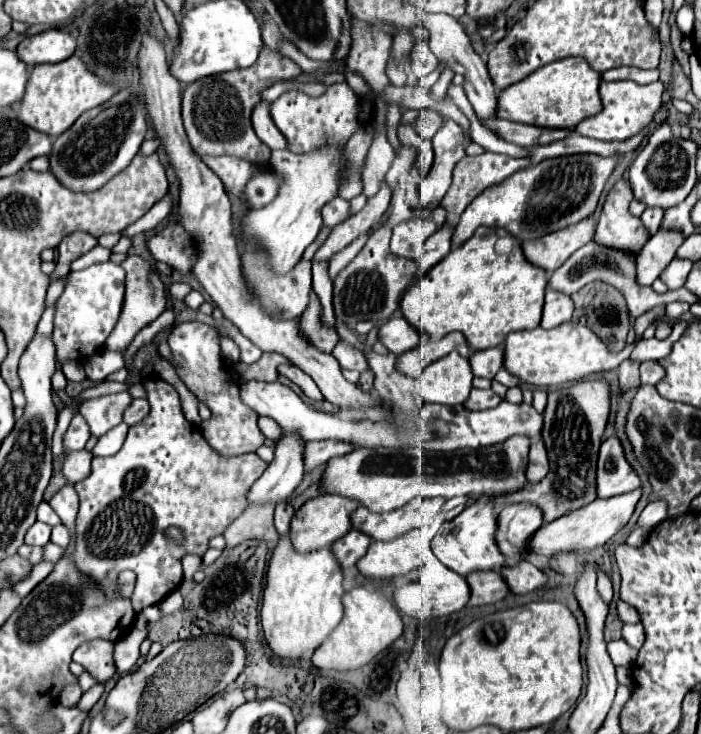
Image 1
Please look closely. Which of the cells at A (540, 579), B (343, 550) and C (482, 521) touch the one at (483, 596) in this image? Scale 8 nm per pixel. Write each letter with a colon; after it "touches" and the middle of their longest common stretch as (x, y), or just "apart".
A: touches (505, 581)
B: apart
C: touches (482, 569)

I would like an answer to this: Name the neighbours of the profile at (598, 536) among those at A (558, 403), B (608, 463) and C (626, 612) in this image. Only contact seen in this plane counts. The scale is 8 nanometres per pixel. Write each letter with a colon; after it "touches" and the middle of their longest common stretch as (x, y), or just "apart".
A: touches (572, 511)
B: touches (619, 494)
C: apart

